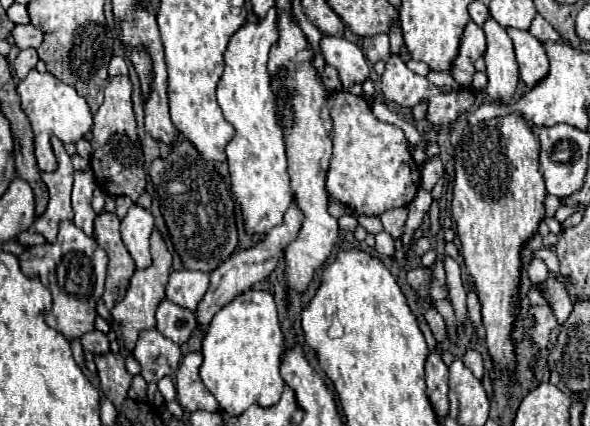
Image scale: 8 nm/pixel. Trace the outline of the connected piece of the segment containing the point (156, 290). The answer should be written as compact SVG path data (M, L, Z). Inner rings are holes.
M155 229L151 233L151 255L153 255L153 263L147 269L137 269L129 281L127 287L127 295L111 309L111 315L115 319L115 323L121 327L121 335L125 339L125 349L133 351L135 341L139 337L139 331L143 329L153 329L155 327L155 309L157 303L161 303L161 299L165 299L165 285L167 285L167 277L171 273L171 253L165 245L163 235L159 233L159 229Z

